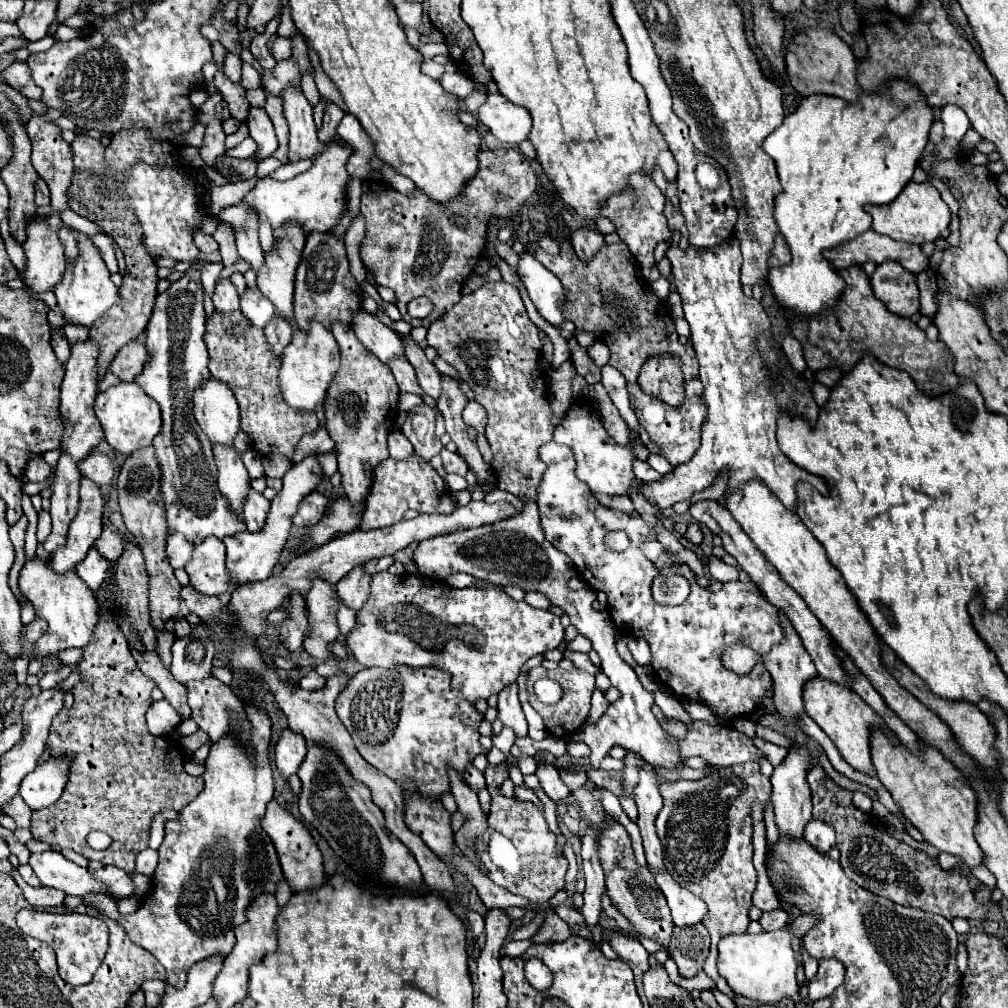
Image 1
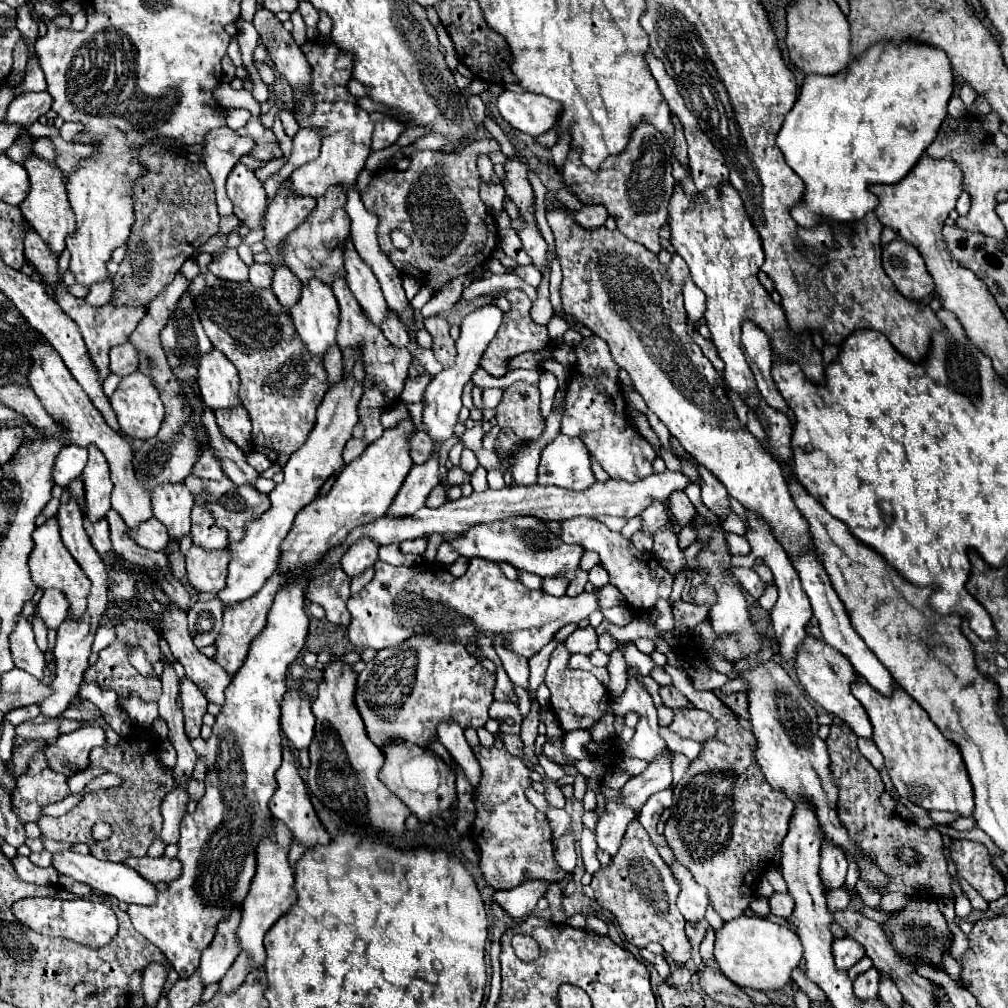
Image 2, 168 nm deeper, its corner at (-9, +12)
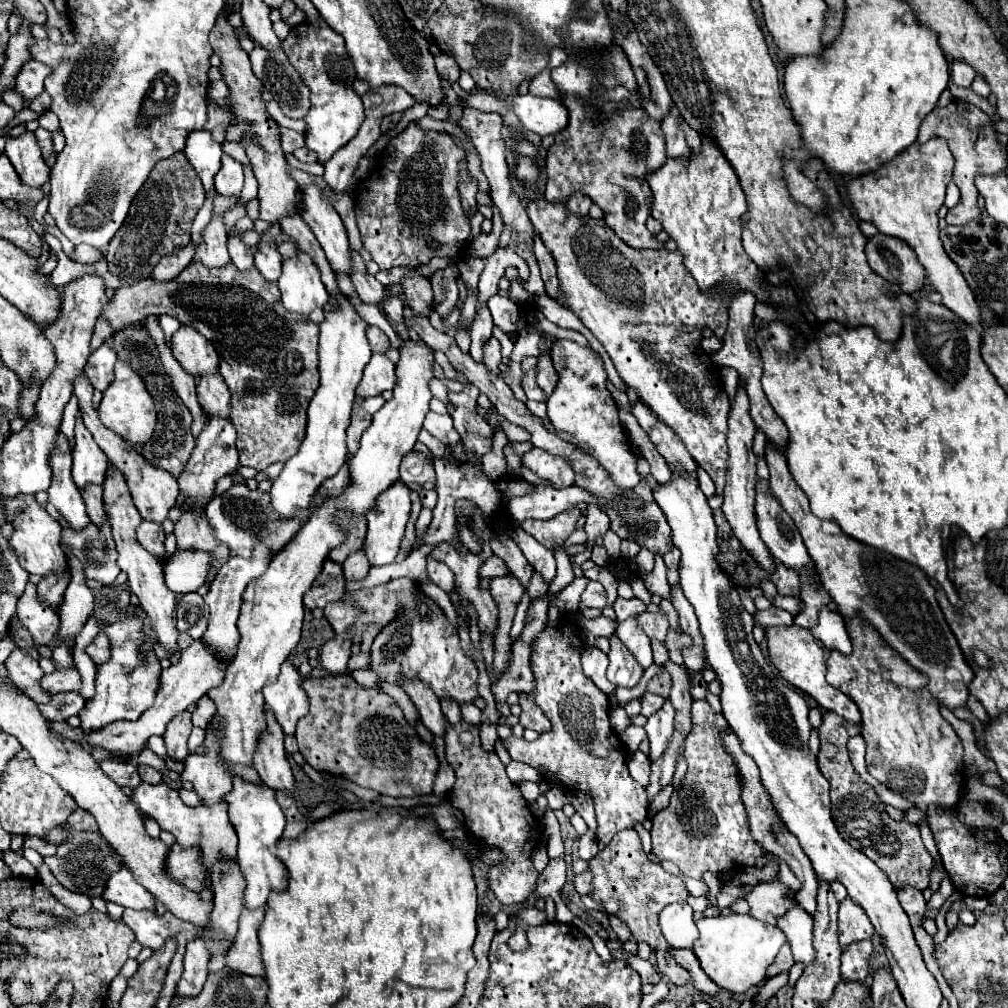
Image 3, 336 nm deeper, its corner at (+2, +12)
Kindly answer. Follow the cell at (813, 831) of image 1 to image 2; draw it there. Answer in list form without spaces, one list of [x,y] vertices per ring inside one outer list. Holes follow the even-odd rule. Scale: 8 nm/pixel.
[[[823,838],[821,842],[821,880],[825,888],[841,888],[845,884],[847,874],[847,860],[845,852],[837,846],[833,846],[831,840]]]

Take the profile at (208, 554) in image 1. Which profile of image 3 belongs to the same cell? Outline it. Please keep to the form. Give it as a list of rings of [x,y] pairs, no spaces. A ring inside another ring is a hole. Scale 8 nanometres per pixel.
[[[208,416],[208,424],[202,432],[202,436],[196,438],[194,452],[184,468],[184,472],[178,476],[180,490],[188,494],[188,504],[196,504],[192,510],[194,514],[204,514],[204,506],[214,494],[216,478],[228,476],[238,468],[238,452],[236,452],[236,430],[230,420],[218,420],[218,416]]]

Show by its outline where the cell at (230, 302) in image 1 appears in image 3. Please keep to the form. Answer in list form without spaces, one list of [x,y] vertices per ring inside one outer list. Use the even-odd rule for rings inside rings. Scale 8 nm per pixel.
[[[212,214],[210,224],[202,232],[202,242],[196,248],[194,260],[202,262],[208,268],[220,268],[230,262],[230,254],[226,250],[228,232],[224,228],[224,218]]]

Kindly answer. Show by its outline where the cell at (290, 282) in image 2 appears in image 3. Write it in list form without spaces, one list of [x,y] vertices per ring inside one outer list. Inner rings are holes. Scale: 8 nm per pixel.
[[[274,242],[258,244],[254,252],[254,264],[266,280],[278,280],[282,272],[282,256],[278,256],[278,248],[274,248]]]

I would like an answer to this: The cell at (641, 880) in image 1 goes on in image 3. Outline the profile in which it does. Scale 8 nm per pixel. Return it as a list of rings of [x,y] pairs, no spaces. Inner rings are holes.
[[[622,830],[618,832],[612,842],[598,852],[590,862],[590,870],[594,872],[594,894],[592,898],[602,902],[608,916],[616,916],[628,924],[636,942],[648,942],[660,960],[660,974],[666,976],[676,986],[686,986],[690,982],[688,970],[678,966],[668,952],[670,946],[666,944],[660,928],[658,928],[658,914],[666,904],[684,902],[688,898],[688,890],[678,876],[668,874],[660,864],[652,862],[646,852],[642,850],[642,842],[636,830]]]

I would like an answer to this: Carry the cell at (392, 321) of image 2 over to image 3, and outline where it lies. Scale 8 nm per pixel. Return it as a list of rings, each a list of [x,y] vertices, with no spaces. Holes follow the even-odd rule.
[[[350,252],[352,260],[354,260],[354,268],[350,268],[350,278],[356,286],[356,292],[360,296],[362,302],[366,304],[376,304],[380,306],[384,300],[384,286],[366,270],[366,262],[362,260],[362,256],[358,252]]]

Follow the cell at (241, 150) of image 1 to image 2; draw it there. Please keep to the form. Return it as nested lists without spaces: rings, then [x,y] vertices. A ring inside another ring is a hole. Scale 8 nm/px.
[[[223,126],[207,134],[205,142],[205,166],[213,178],[217,192],[219,216],[233,216],[233,204],[225,192],[225,180],[233,166],[239,162],[239,156],[249,154],[255,146],[253,138],[239,136],[235,130]]]

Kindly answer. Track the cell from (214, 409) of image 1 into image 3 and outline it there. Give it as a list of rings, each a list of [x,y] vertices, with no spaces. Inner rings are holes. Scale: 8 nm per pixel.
[[[184,326],[170,340],[172,356],[180,362],[180,366],[194,376],[202,372],[218,370],[218,352],[216,348],[194,328]]]

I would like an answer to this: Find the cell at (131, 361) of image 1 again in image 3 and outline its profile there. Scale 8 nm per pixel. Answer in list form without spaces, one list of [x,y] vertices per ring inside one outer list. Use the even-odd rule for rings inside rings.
[[[102,344],[98,350],[90,354],[84,372],[96,390],[104,392],[110,386],[110,382],[114,380],[114,364],[116,352],[108,344]]]

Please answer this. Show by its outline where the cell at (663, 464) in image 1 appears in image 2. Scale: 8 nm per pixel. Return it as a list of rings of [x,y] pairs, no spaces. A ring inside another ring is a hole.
[[[648,409],[645,415],[652,429],[658,436],[663,448],[669,452],[673,452],[673,448],[669,446],[669,430],[667,427],[661,422],[661,420],[659,420],[655,414],[653,414],[653,412],[651,412],[651,410]]]

